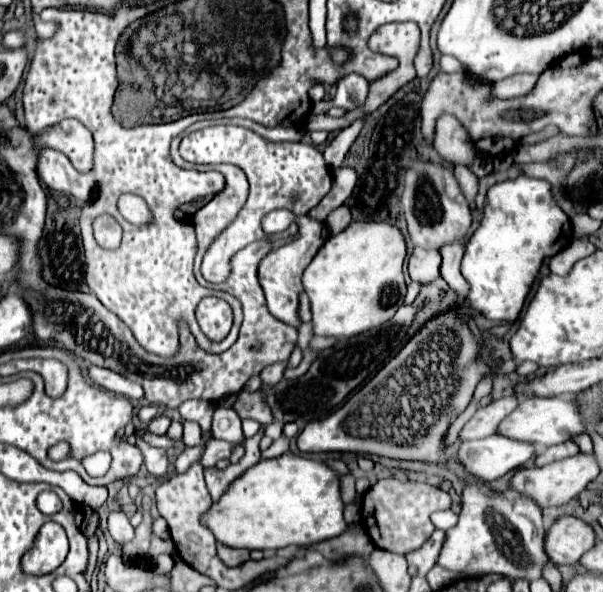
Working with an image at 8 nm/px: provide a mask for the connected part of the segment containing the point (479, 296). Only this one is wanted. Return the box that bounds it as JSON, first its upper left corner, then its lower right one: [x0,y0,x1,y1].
[460,175,572,319]

